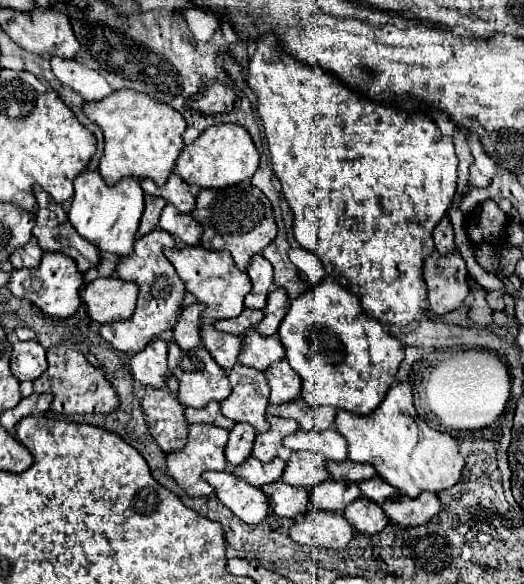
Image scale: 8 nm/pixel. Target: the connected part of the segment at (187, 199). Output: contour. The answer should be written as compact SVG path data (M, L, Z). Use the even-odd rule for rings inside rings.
M170 174L168 182L164 186L158 186L154 180L150 178L142 178L140 180L142 188L146 194L152 194L152 196L162 196L166 198L170 204L174 204L182 214L190 214L196 206L196 198L192 194L192 188L176 174Z

